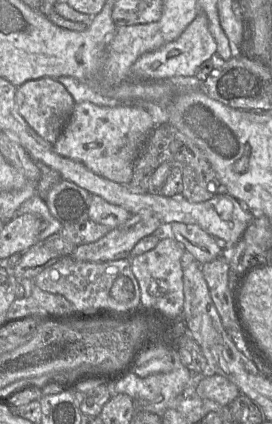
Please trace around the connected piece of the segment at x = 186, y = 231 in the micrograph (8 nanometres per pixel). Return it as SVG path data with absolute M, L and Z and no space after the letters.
M163 224L160 234L169 235L179 241L202 265L215 260L223 253L217 240L196 224Z

